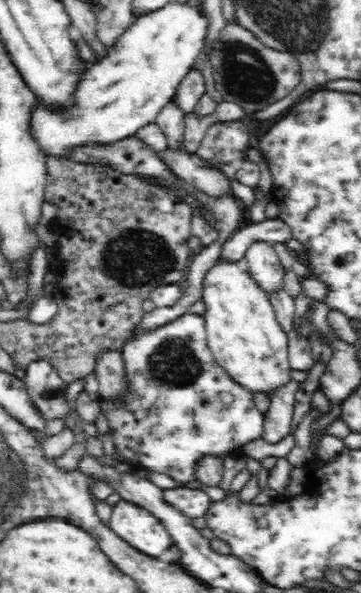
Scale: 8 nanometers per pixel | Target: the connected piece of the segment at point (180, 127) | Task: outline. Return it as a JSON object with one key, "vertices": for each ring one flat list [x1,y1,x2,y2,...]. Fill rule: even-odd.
{"vertices":[[173,102,162,108,161,114,156,118,156,125,166,136,169,152,173,154,188,154,185,150,185,114]]}

